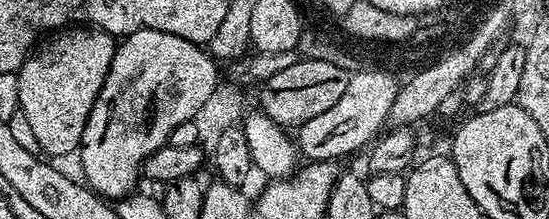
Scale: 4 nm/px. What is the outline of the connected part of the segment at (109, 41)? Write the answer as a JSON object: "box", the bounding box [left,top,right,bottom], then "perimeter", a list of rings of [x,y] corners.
{"box":[18,27,117,159],"perimeter":[[[77,27],[56,34],[49,43],[39,51],[34,50],[24,61],[18,72],[18,99],[20,112],[32,128],[37,138],[40,152],[56,159],[69,153],[74,154],[78,148],[81,135],[84,134],[85,123],[88,122],[89,112],[104,85],[105,75],[112,65],[113,55],[117,44],[116,38],[103,29],[94,27]]]}

